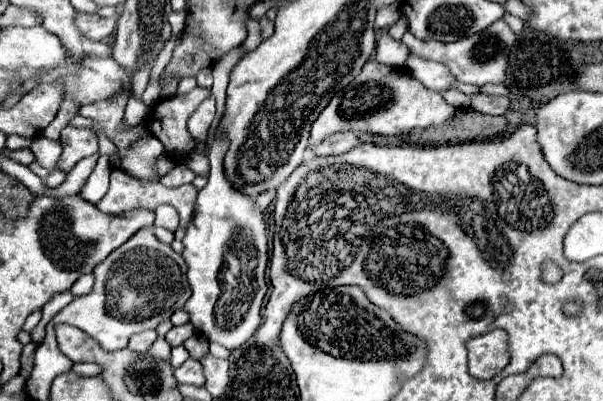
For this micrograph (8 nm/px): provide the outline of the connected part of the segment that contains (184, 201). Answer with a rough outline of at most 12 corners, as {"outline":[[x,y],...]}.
{"outline":[[121,169],[111,171],[111,187],[97,203],[103,213],[155,211],[169,203],[185,229],[195,189],[167,189]]}

